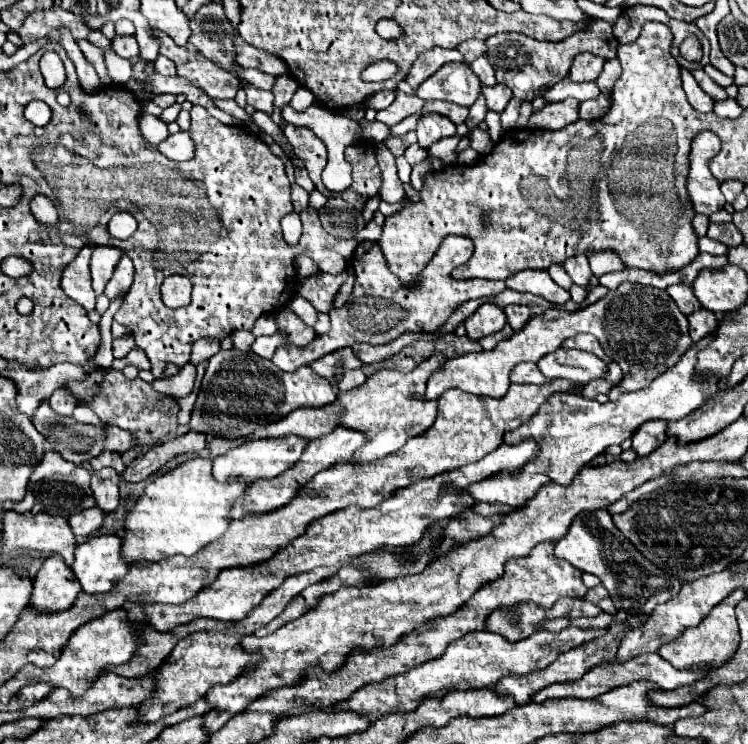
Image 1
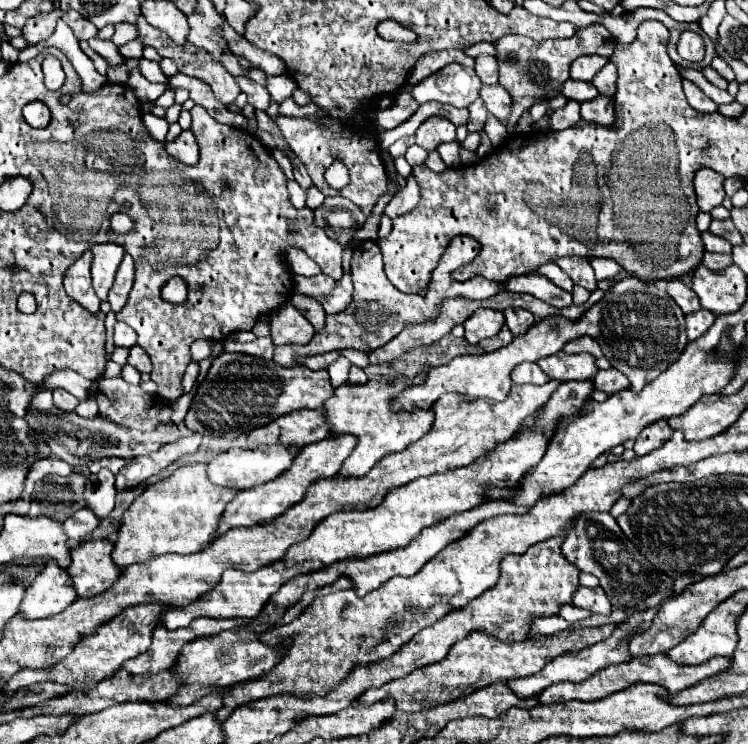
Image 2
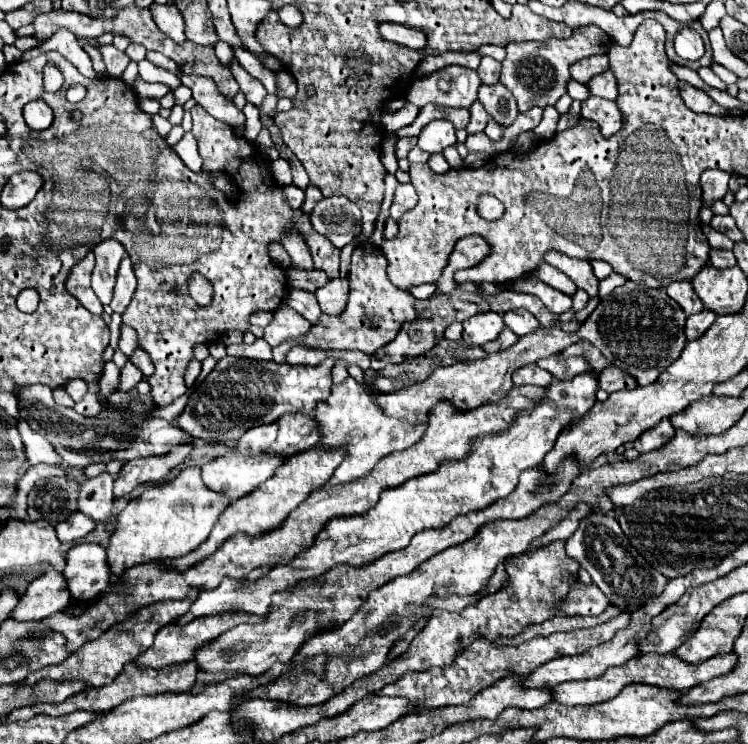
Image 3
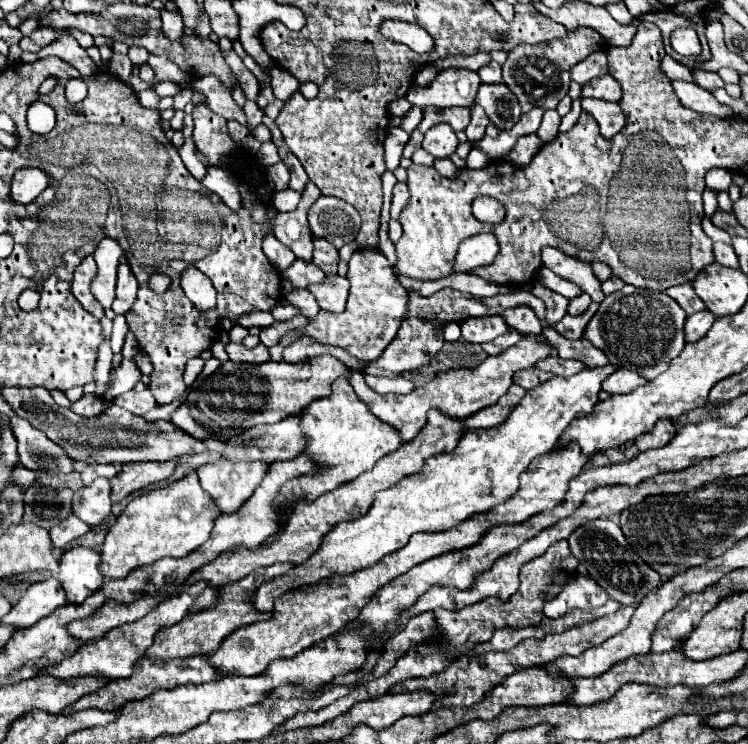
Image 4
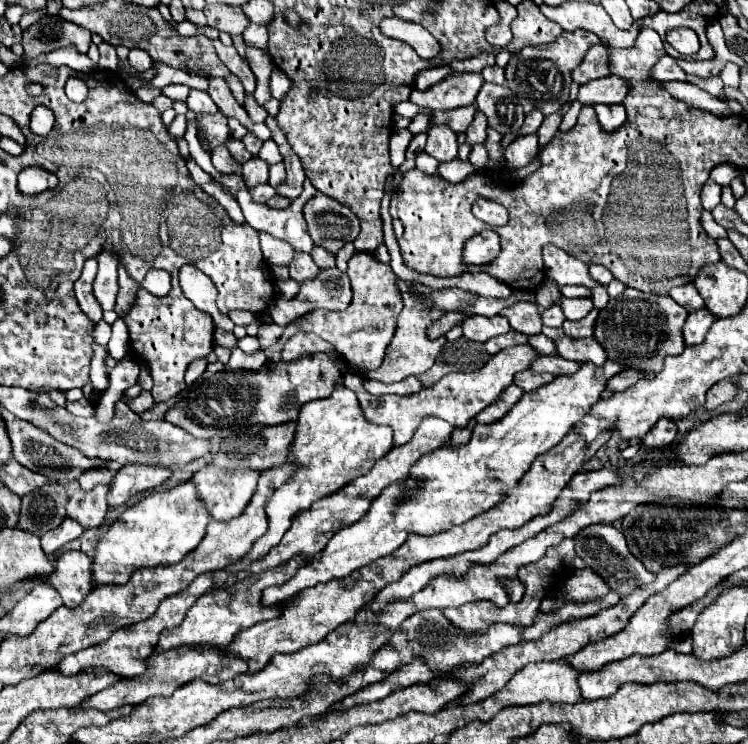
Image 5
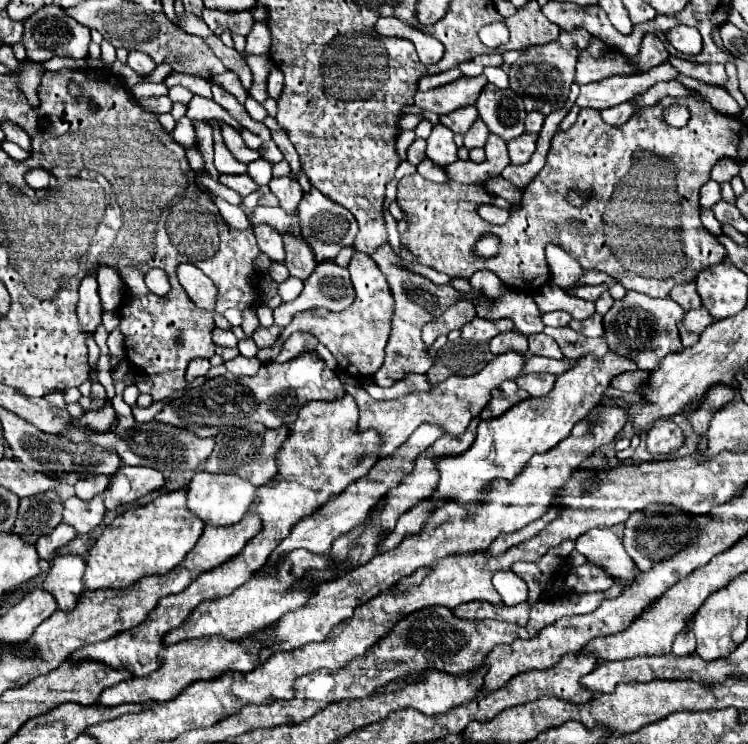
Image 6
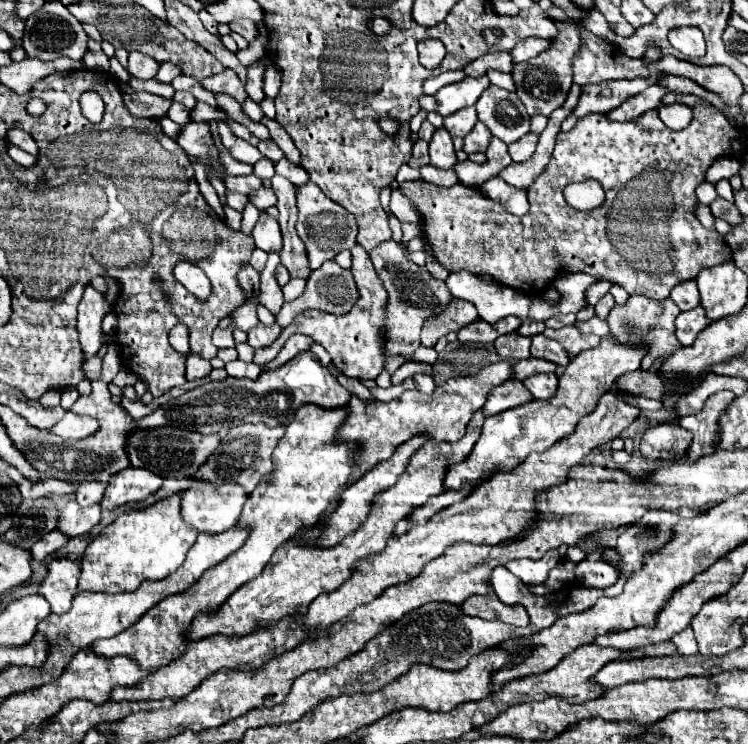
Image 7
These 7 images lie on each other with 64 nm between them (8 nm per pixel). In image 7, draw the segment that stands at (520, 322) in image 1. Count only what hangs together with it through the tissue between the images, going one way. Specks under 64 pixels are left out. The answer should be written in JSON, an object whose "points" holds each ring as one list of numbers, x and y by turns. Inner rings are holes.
{"points":[[454,272,448,276,446,280,450,292,454,298,462,298,462,300,468,300,476,306,478,314,482,320,486,322,496,322,496,320,502,320,506,316,520,316,522,320,522,326,518,329,520,335,534,336,534,334,540,334,544,332,544,322,534,322,528,318,528,312,530,312,530,306,532,306,532,298,524,296,522,292,516,292,504,284,498,284,498,282,484,282,484,280,478,280,478,276,470,274,470,272]]}

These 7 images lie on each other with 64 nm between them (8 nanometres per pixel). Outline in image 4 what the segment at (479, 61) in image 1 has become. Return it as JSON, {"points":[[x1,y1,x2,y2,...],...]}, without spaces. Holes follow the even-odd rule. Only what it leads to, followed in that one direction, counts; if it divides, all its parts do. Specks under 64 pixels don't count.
{"points":[[492,60,492,62,488,62,484,68,480,68,478,76,480,76,482,82,486,82,486,84,498,84,498,82,502,82,502,68,500,68,498,62]]}

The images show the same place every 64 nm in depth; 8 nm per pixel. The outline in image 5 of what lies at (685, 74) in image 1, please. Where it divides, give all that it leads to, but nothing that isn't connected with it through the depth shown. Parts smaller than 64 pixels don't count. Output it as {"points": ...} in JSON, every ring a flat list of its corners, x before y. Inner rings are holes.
{"points":[[664,82,662,84,674,98,682,100,684,104,692,106,692,108,700,108,700,110,706,110,706,112,712,112,716,116,728,116,732,114,728,104,714,98,714,96,708,96,708,92,696,88,694,84,688,84,688,82]]}

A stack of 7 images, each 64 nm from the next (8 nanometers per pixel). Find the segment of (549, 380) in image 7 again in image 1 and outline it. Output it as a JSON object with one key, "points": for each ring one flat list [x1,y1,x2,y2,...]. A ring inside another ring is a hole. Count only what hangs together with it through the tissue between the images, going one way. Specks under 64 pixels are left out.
{"points":[[522,362,510,372,510,382,512,384,544,384,546,378,538,370,534,362]]}

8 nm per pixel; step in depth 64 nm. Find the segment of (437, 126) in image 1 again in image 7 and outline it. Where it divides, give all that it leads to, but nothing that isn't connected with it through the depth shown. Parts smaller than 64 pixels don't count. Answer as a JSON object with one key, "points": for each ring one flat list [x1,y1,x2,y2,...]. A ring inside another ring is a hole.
{"points":[[438,128,430,140,430,164,436,168,452,168,456,164,456,150,452,146,452,136,446,128]]}

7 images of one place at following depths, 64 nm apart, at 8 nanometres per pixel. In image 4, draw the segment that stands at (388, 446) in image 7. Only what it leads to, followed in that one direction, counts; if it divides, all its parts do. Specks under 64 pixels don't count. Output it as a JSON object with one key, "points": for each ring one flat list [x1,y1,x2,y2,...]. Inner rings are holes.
{"points":[[542,334,540,336,524,336,518,344,506,348,498,356,488,356,476,368,456,368,456,370,440,372,428,384,414,388,410,394,380,396,376,392,372,392,372,388,368,388,368,384,362,378,362,372,354,372,350,378,350,384,356,390,356,394,368,404,368,408,372,410,374,416,396,426,402,432,402,438,410,442,418,434,418,430,422,430,422,426,426,424,426,412,430,408,440,408,442,412,446,412,448,416,458,418,458,420,468,418,470,414,486,408,488,404,496,404,498,398,502,398,508,392,508,388,512,386,512,376,516,370,532,368,538,360,542,360,544,356,550,356,552,352,554,352,554,346]]}

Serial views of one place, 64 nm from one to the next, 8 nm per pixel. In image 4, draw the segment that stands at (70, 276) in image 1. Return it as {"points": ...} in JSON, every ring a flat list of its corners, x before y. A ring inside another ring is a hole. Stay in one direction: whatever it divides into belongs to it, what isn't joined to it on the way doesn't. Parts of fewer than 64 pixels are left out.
{"points":[[86,256,82,260,82,264,74,270,74,280,72,280,72,294,76,296,76,300,96,318,104,316,104,308,100,308,98,300,92,296,90,292,90,282,92,276,96,276,96,262,92,256]]}

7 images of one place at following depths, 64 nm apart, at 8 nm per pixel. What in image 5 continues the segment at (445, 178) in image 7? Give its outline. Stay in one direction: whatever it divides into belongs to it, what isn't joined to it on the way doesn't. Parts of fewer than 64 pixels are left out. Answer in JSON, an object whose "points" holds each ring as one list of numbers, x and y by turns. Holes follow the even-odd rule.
{"points":[[420,152,416,156,416,166,422,170,422,172,428,172,428,174,436,174,436,168,438,168,438,160,432,158,430,154,426,152]]}

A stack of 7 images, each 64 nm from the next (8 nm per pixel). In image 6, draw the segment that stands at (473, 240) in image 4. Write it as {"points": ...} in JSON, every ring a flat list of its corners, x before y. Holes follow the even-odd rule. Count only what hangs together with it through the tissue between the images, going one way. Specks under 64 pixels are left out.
{"points":[[480,236,480,240,474,244,475,254,481,257,491,257,498,251,499,240,492,236]]}

